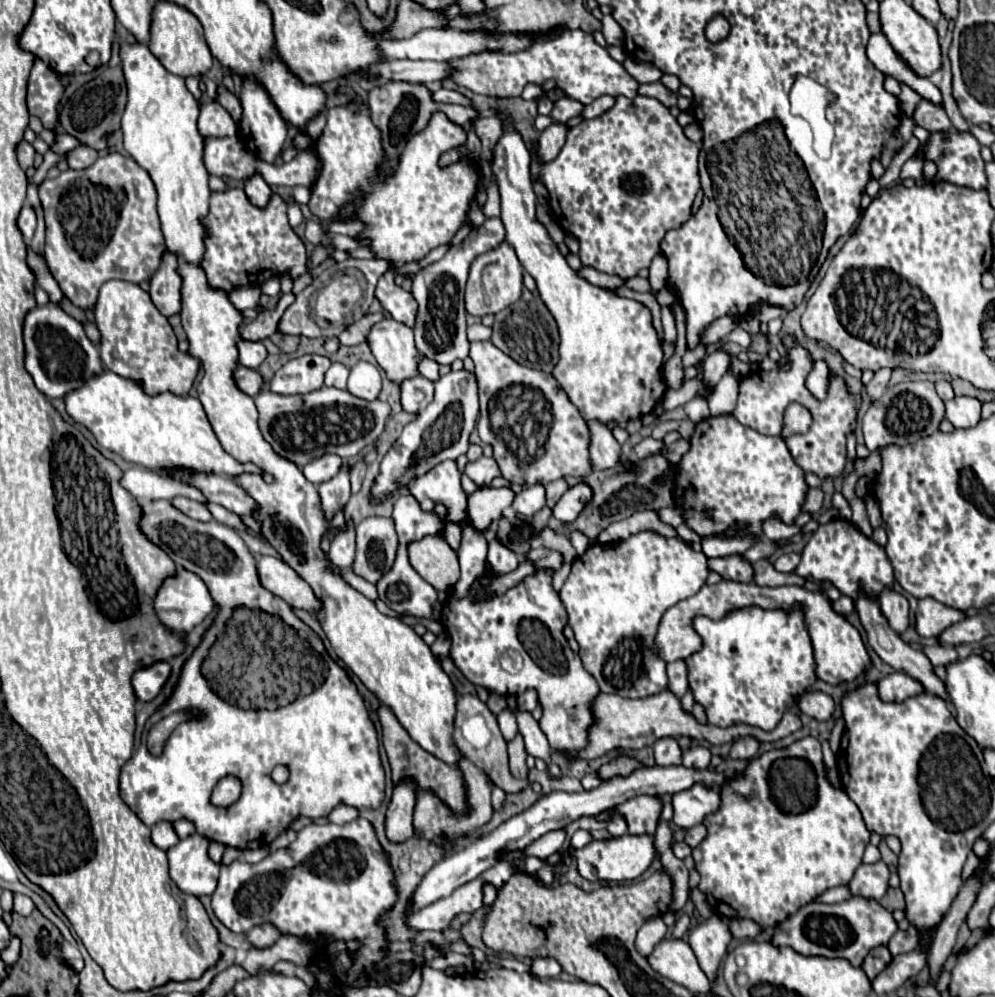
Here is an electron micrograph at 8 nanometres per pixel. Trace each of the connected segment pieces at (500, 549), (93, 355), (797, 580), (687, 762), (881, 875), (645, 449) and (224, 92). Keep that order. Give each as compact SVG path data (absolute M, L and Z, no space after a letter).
M493 538L489 542L487 562L489 562L489 570L495 576L501 576L501 574L507 574L509 570L517 568L517 554L513 550L507 550L507 546L503 546L497 538Z
M47 302L27 312L23 322L25 366L39 392L47 398L63 398L67 392L83 386L87 378L103 370L97 346L85 336L83 326L59 304Z
M759 560L753 566L755 566L753 582L759 584L759 586L783 586L783 584L797 584L797 586L801 586L805 582L805 578L801 578L797 574L777 572L769 560Z
M691 746L689 750L683 752L683 760L681 760L685 768L697 768L697 770L709 768L709 762L711 762L711 752L703 746Z
M881 860L873 864L861 864L851 882L847 884L847 888L853 896L881 900L889 888L888 865Z
M651 436L643 438L637 446L635 446L635 452L639 458L645 458L645 456L651 456L651 454L657 454L661 448L665 448L665 444L661 440L655 440Z
M219 86L217 88L217 102L233 116L235 122L239 122L239 118L241 118L241 104L239 104L239 98L233 92L229 92L225 86Z

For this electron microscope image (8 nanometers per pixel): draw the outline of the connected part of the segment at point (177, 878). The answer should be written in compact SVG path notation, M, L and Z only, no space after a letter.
M195 832L167 850L171 880L181 892L205 896L213 894L213 890L217 888L219 864L209 858L207 848L209 840Z

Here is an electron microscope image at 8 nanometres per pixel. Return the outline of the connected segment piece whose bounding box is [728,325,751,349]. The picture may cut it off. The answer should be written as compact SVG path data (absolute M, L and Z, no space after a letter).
M739 325L729 334L728 340L736 342L746 349L750 348L751 346L750 334L742 329Z

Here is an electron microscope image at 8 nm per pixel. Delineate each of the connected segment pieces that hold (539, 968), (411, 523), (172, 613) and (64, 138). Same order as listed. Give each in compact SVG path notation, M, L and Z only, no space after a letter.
M533 960L531 964L531 974L539 976L539 978L555 978L563 972L563 968L559 966L557 960Z
M401 496L393 508L393 520L395 520L395 530L399 536L399 542L409 544L413 540L421 540L427 534L441 534L445 528L445 522L443 522L445 514L447 514L447 510L443 506L435 506L433 512L423 512L423 510L419 510L413 496Z
M177 570L173 578L167 578L155 598L155 612L159 620L173 632L191 632L197 624L201 624L215 608L215 602L205 586L205 582L187 570Z
M55 132L55 142L51 144L51 150L57 152L59 156L63 156L63 154L67 154L69 150L73 150L77 144L79 144L79 142L77 142L73 136L69 136L69 134L65 134L65 132Z

